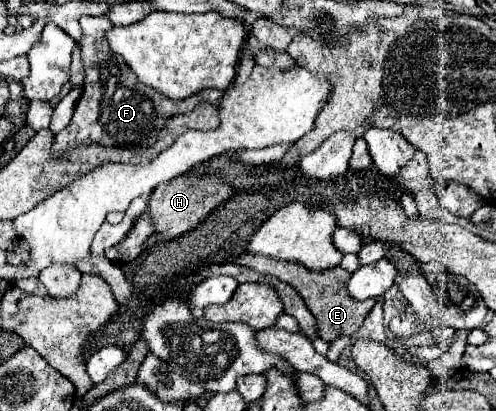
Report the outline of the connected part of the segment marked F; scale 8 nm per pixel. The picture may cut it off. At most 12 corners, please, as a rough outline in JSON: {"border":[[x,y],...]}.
{"border":[[81,16],[85,84],[57,154],[85,142],[155,144],[185,100],[139,82],[105,40],[109,18]]}

